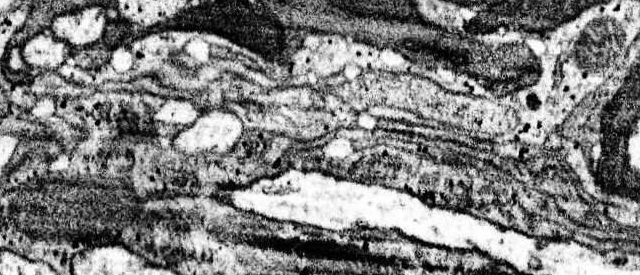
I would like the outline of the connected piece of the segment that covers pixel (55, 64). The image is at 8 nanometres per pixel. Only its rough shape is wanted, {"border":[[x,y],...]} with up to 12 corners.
{"border":[[49,32],[35,34],[21,46],[29,68],[57,70],[69,44]]}

